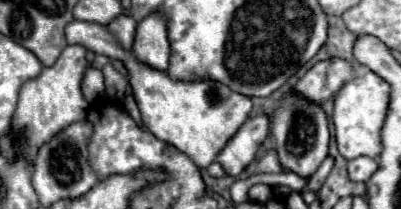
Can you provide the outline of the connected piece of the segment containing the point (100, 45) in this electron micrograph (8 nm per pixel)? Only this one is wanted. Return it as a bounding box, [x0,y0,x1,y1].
[64,20,250,168]

